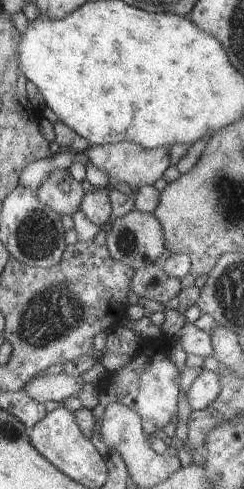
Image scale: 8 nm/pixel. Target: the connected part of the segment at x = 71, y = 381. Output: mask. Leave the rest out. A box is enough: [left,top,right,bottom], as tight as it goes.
[23,371,84,403]

